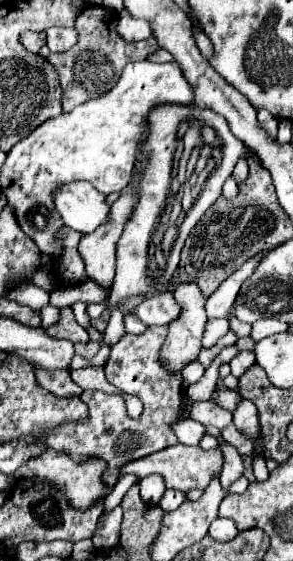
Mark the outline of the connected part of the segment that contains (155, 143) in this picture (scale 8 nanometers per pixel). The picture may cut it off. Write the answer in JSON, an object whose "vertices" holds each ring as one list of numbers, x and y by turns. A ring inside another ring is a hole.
{"vertices":[[156,107,154,111,150,111,150,141,146,141,146,147,138,153,138,159,142,159,142,155,150,155,150,163,142,171,142,179,138,183,138,187,140,187,140,201,138,201,130,221,126,223,120,241,118,241,118,249,116,249,116,277,114,277,114,283,112,283,112,289,110,289,110,297,104,303,88,305,87,311,91,319,100,317,108,305,116,307,124,299,130,299,130,297,136,297,136,295,148,295,150,291,166,291,170,281,172,281,174,271,178,269,180,251,184,247,184,241,186,241,188,233,198,223,202,213,220,197,222,185,232,175,234,165,240,159,246,159,246,161,248,159,256,159,260,163,258,155,250,147,246,147,238,137,232,135,226,119,222,119,220,115,214,115,212,111,198,111,198,107],[188,119,204,119,204,123,212,123,212,129,222,139,222,153,224,153,224,157,222,157,222,163,206,179,200,197,194,201,194,205,190,207,190,211,182,219,178,231,174,235,166,235,168,233,168,219,162,219,162,213,164,213,166,197,170,193,172,157,174,157,174,151,176,151,176,133,178,133,180,123,184,123]]}

